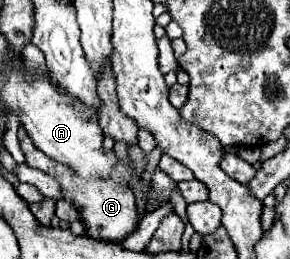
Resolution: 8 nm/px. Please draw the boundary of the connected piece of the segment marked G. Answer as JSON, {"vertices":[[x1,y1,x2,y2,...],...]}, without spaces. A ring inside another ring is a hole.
{"vertices":[[20,127,18,131,18,139,20,139,20,147,26,155,26,163,34,169,40,169,48,175,52,175,64,191,64,201,70,201,78,207,80,211,80,219,86,225,86,235,92,239,104,239,104,241,120,241,124,237,128,237,136,227,138,227,138,213,136,213,136,203,134,203,134,193,124,187,124,183,116,183,112,179,96,179,96,181,86,181,80,175,76,175,68,165,56,163,54,159,50,159,48,155,44,155,40,149,34,147,32,139,28,137,28,133,24,131,24,127]]}

